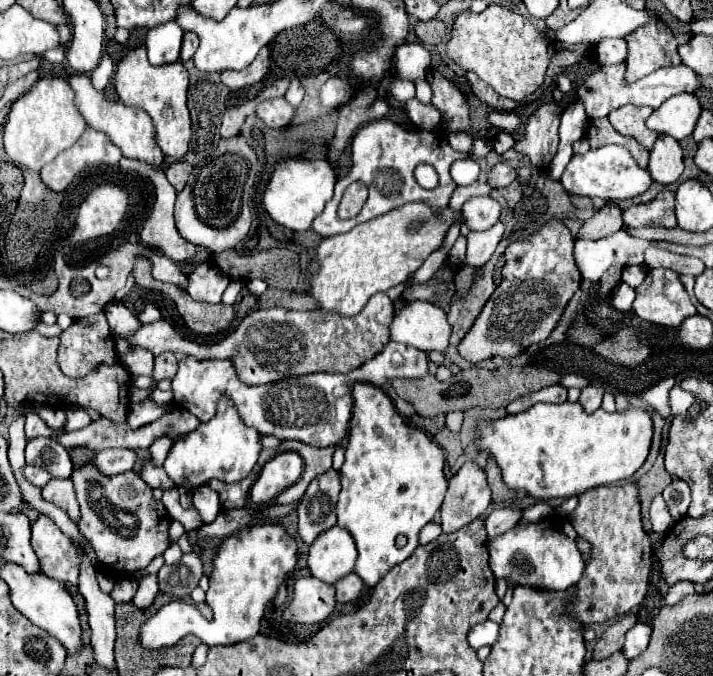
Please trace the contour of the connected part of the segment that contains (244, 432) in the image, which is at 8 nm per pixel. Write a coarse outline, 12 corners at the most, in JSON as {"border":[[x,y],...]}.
{"border":[[221,398],[175,440],[165,468],[191,490],[253,470],[261,434]]}

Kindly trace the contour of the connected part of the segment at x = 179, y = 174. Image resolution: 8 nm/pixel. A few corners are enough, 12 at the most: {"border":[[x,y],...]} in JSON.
{"border":[[173,162],[165,176],[181,192],[193,166]]}

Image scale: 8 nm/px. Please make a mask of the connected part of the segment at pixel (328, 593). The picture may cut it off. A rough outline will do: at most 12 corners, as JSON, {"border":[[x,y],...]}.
{"border":[[297,578],[283,618],[319,624],[335,608],[335,586]]}

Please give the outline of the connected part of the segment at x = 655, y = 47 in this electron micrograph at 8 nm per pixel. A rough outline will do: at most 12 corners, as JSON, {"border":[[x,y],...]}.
{"border":[[665,22],[627,34],[627,80],[681,64]]}

